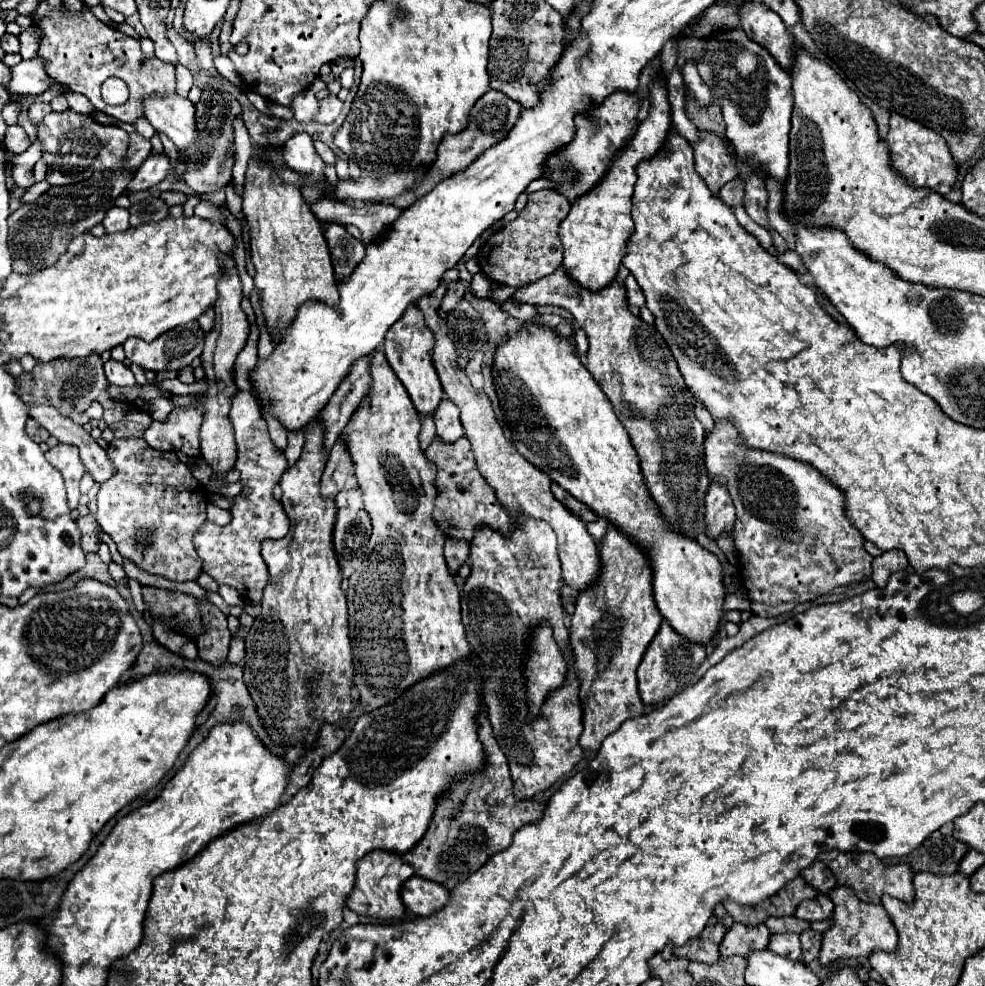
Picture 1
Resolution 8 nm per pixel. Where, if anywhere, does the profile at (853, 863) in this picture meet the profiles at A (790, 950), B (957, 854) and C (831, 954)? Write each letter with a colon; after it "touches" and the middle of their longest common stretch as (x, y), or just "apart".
A: apart
B: touches (908, 866)
C: touches (857, 895)

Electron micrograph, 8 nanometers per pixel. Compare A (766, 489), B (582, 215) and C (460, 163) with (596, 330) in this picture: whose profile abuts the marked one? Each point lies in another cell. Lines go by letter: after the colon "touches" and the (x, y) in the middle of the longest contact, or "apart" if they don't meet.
A: touches (703, 458)
B: touches (581, 285)
C: apart

